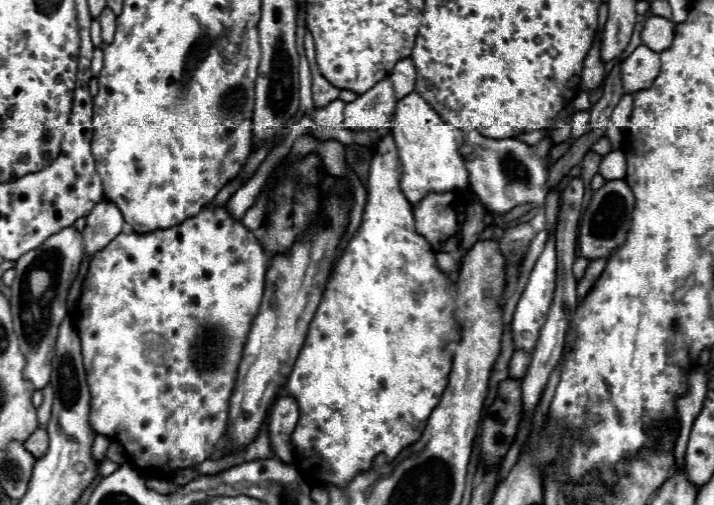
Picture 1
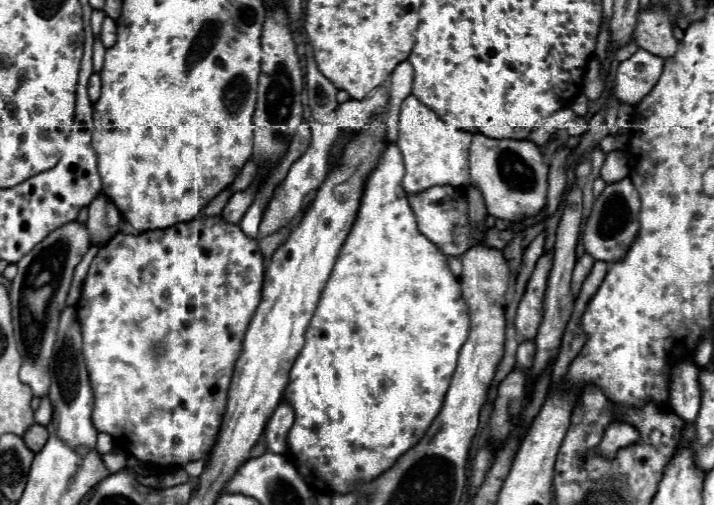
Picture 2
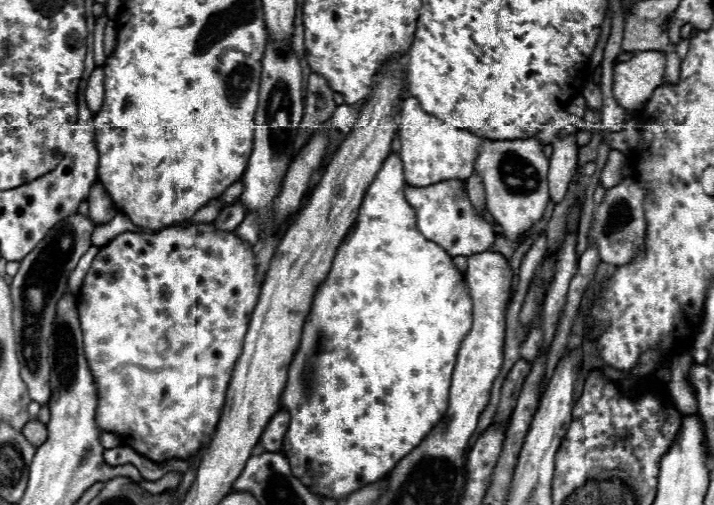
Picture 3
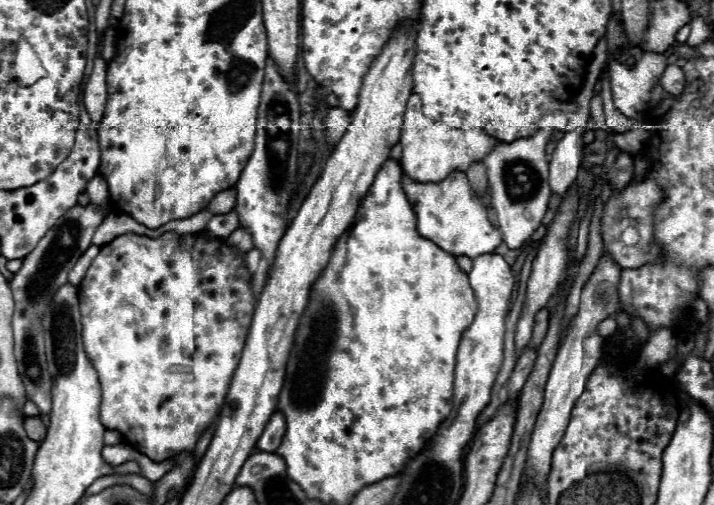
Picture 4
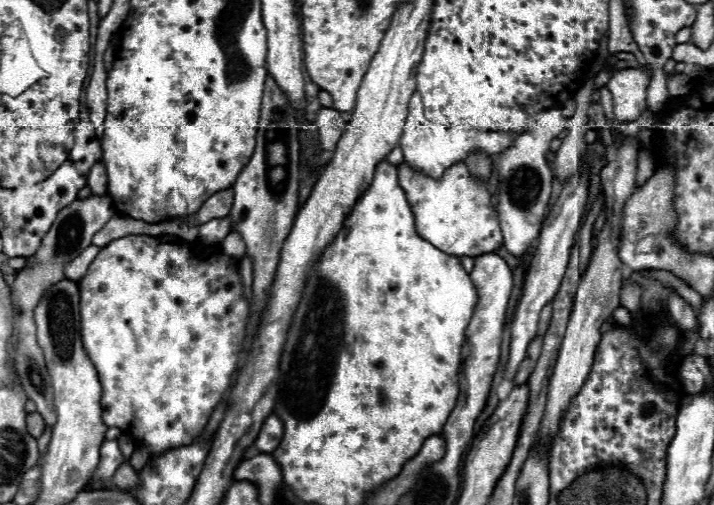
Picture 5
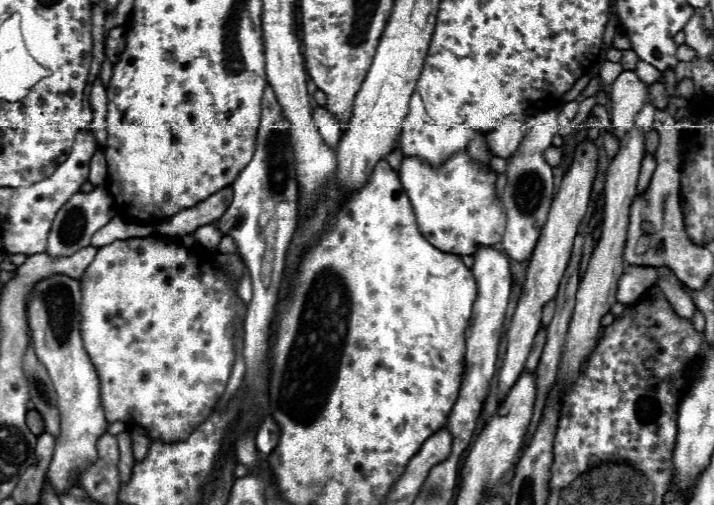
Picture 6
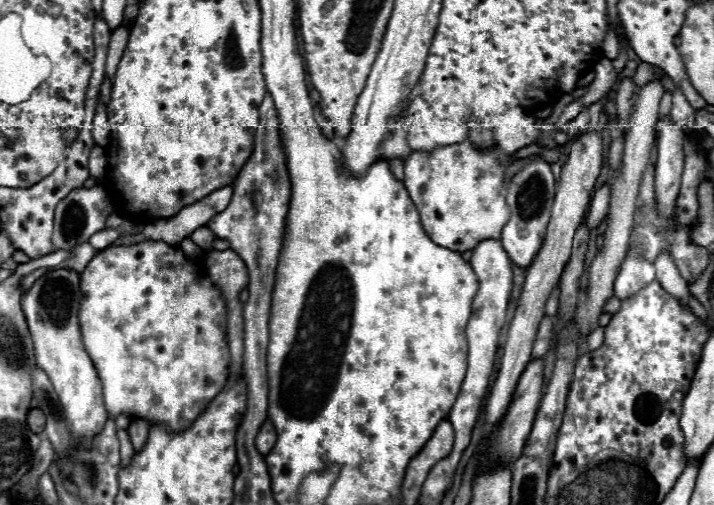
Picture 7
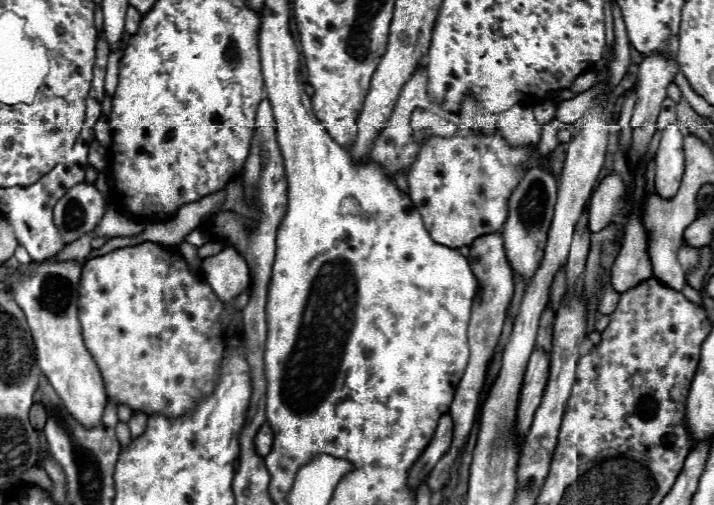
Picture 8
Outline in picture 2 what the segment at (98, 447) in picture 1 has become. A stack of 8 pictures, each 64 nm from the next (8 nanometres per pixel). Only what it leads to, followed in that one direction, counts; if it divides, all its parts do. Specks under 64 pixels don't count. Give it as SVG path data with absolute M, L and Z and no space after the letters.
M98 433L96 450L100 455L109 453L114 447L114 438L106 433Z

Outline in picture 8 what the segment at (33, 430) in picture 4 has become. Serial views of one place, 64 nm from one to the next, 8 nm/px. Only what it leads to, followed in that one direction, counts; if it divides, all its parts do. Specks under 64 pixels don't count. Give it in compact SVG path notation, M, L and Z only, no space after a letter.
M34 404L34 406L30 408L30 424L32 424L34 430L38 430L38 432L44 428L44 424L46 424L46 410L44 410L42 404Z

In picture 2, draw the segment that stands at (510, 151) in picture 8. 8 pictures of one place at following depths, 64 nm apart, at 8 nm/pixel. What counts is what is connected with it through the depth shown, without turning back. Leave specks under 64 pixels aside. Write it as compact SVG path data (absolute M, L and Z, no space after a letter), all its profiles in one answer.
M434 186L424 190L418 196L408 196L408 202L412 206L412 212L416 216L418 230L442 250L446 256L460 256L466 250L470 250L476 244L482 244L482 234L476 232L474 238L470 234L470 220L468 220L468 202L464 198L462 188L452 188L452 186Z

